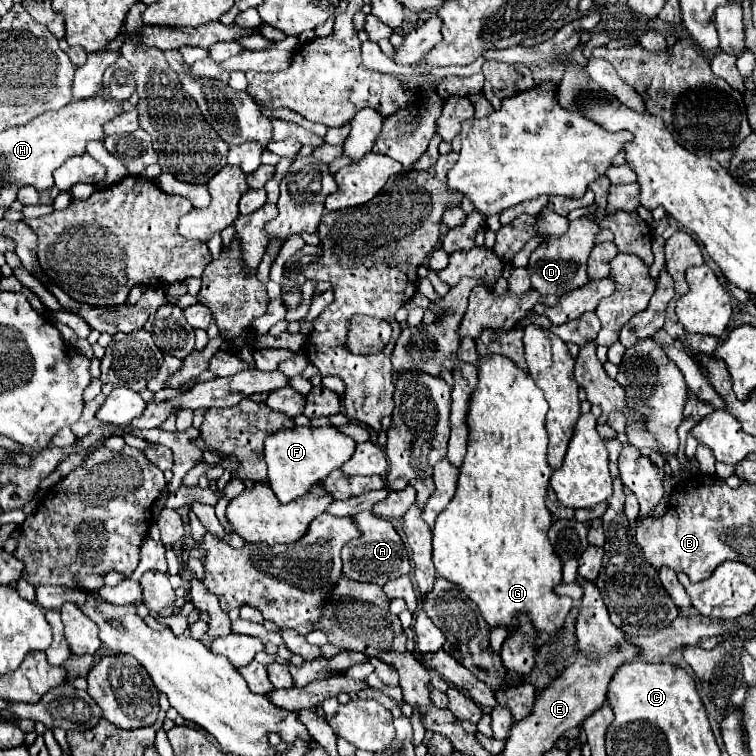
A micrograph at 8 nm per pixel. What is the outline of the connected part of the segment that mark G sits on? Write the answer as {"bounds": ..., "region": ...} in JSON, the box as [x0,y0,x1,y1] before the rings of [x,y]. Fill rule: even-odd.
{"bounds":[433,354,573,636],"region":[[[493,354],[479,364],[479,386],[473,392],[467,416],[469,446],[459,470],[457,492],[449,506],[437,516],[433,528],[433,562],[437,576],[457,584],[459,590],[479,606],[489,628],[517,628],[517,616],[525,614],[539,634],[553,636],[563,628],[573,600],[553,590],[563,582],[563,562],[555,556],[547,538],[553,518],[545,506],[545,498],[553,470],[549,470],[547,464],[545,414],[547,402],[541,390],[531,382],[529,374],[509,362],[509,358]]]}

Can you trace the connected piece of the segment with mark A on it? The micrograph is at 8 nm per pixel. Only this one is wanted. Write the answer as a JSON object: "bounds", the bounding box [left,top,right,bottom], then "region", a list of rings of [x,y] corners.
{"bounds":[341,512,411,586],"region":[[[361,512],[353,516],[361,536],[355,538],[353,542],[347,542],[341,550],[341,560],[343,560],[343,574],[349,580],[355,582],[373,582],[377,586],[383,586],[389,580],[395,580],[399,576],[405,576],[411,572],[409,566],[409,556],[403,546],[401,536],[395,532],[393,524],[389,520],[383,520],[375,516],[373,512]]]}

